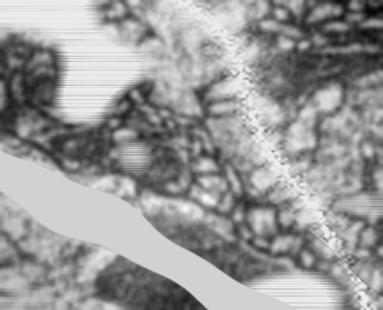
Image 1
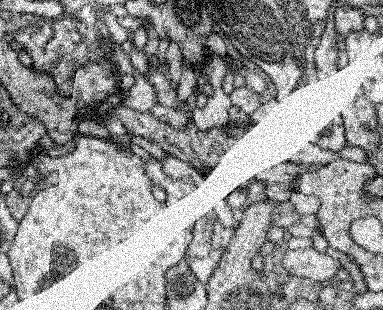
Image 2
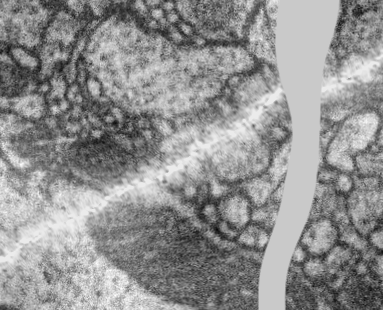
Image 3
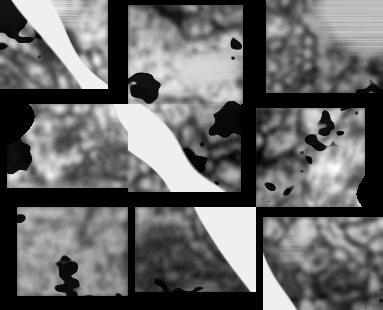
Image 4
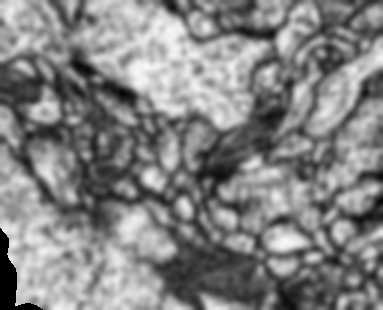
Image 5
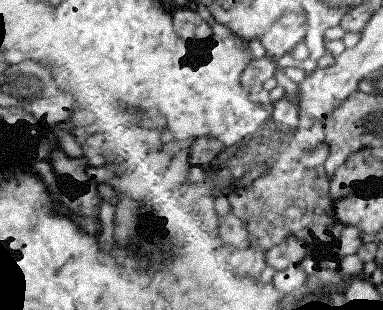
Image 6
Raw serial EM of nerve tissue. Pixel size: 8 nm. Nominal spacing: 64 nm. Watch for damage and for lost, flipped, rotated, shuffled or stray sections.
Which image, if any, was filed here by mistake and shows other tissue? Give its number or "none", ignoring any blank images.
2

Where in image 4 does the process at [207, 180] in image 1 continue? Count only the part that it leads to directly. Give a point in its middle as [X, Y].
[191, 138]

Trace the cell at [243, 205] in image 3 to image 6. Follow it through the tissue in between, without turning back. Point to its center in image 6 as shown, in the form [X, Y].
[234, 231]

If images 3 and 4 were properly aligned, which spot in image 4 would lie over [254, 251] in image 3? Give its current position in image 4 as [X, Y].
[273, 238]

